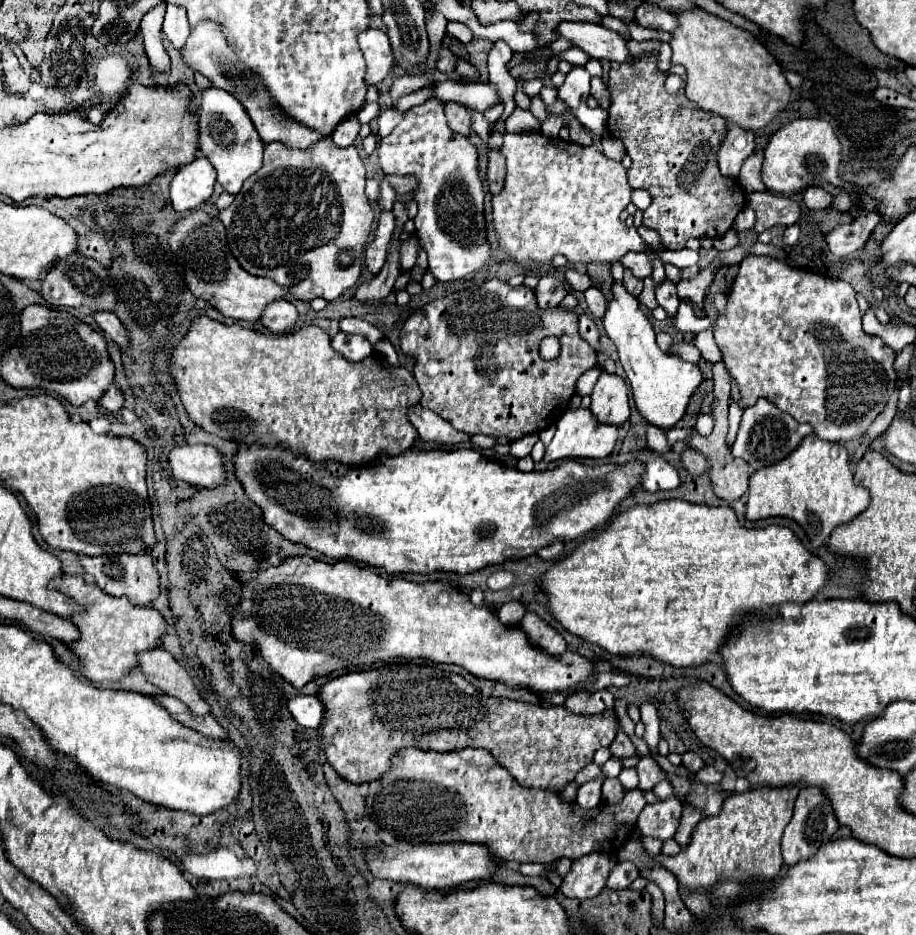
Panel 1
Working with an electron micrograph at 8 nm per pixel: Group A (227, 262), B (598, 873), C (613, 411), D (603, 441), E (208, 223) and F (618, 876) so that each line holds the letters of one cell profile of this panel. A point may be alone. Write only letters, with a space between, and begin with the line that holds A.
A E
B
C
D
F

